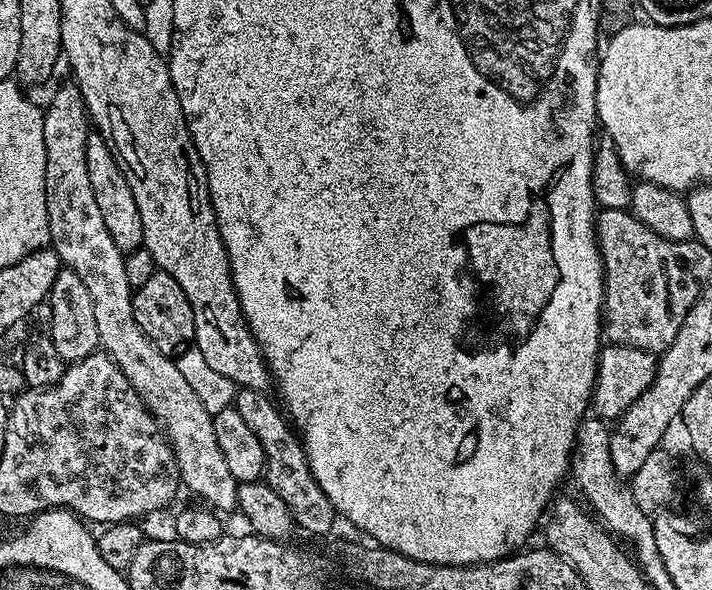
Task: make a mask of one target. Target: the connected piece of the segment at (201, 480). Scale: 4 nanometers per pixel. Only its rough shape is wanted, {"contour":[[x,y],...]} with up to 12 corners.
{"contour":[[195,394],[167,395],[183,487],[217,513],[237,511],[238,483]]}

